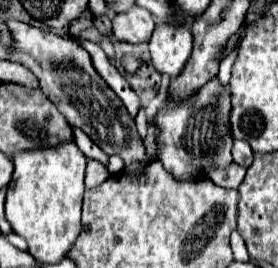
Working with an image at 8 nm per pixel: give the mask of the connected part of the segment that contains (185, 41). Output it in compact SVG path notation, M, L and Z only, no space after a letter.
M162 23L156 25L150 39L152 67L162 73L176 77L184 69L192 53L192 35L186 25Z

